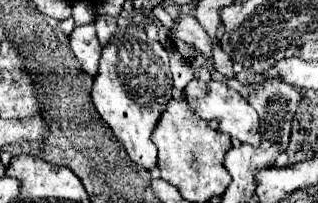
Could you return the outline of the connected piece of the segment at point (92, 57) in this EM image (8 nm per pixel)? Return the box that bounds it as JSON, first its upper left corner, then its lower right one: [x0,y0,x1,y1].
[69,24,101,76]

